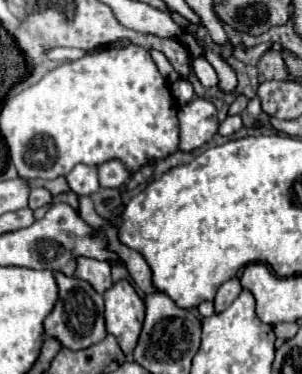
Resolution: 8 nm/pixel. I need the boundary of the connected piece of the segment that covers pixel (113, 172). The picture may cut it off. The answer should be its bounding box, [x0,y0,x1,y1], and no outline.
[99,159,129,189]

